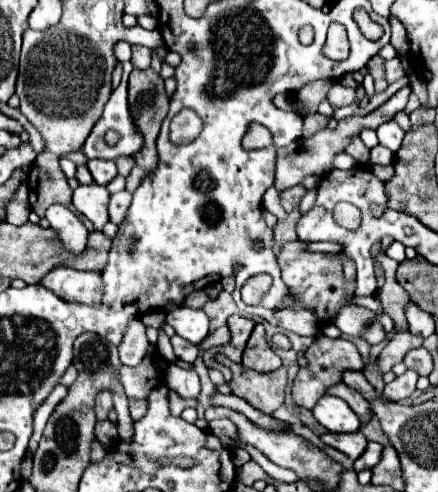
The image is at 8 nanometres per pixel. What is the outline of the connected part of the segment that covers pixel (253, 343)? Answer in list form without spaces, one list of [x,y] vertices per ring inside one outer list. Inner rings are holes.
[[[257,325],[251,333],[251,339],[243,353],[243,365],[247,369],[259,371],[259,373],[269,373],[269,371],[275,371],[281,367],[281,359],[273,353],[271,343],[265,337],[263,325]]]

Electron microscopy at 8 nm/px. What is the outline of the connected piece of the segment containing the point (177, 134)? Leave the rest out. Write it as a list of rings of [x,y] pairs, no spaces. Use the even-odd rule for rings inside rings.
[[[181,111],[171,121],[169,137],[173,143],[191,143],[203,127],[195,111]]]

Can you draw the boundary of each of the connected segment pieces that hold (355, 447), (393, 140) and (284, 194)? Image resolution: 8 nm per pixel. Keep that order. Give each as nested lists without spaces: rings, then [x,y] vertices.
[[[355,431],[355,433],[325,433],[325,435],[321,435],[321,441],[325,445],[339,449],[341,453],[345,453],[351,459],[357,459],[367,449],[367,443],[369,443],[361,431]]]
[[[387,121],[377,129],[377,137],[379,137],[379,145],[391,149],[393,153],[399,151],[405,133],[401,131],[401,127],[395,121]]]
[[[295,185],[295,187],[289,187],[287,191],[281,191],[279,193],[279,199],[281,199],[281,205],[283,205],[283,209],[285,211],[293,211],[297,205],[299,205],[299,201],[301,201],[301,197],[305,195],[305,187],[301,187],[301,185]]]

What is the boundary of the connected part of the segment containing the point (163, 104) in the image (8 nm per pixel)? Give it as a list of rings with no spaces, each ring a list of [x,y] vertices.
[[[151,67],[143,69],[143,71],[141,69],[131,71],[131,75],[129,75],[129,105],[131,105],[131,113],[135,117],[135,123],[137,123],[139,131],[143,133],[143,137],[145,137],[145,147],[133,159],[137,161],[139,167],[153,171],[157,167],[157,161],[159,161],[157,151],[155,151],[155,139],[159,135],[161,123],[163,123],[163,119],[167,115],[167,109],[169,109],[165,83],[163,83],[163,79],[161,79],[161,75],[157,71],[153,71]]]

